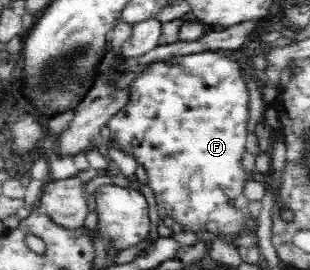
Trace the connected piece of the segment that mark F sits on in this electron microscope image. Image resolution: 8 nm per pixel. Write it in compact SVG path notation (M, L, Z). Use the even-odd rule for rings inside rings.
M203 51L148 64L129 84L130 101L108 121L112 147L124 154L130 153L143 165L158 207L163 207L167 216L180 223L183 232L212 232L237 248L233 246L235 235L245 226L257 229L256 220L249 216L247 204L242 201L243 185L251 177L244 172L247 168L244 151L248 137L249 93L239 64L219 52ZM229 199L240 201L230 205Z

